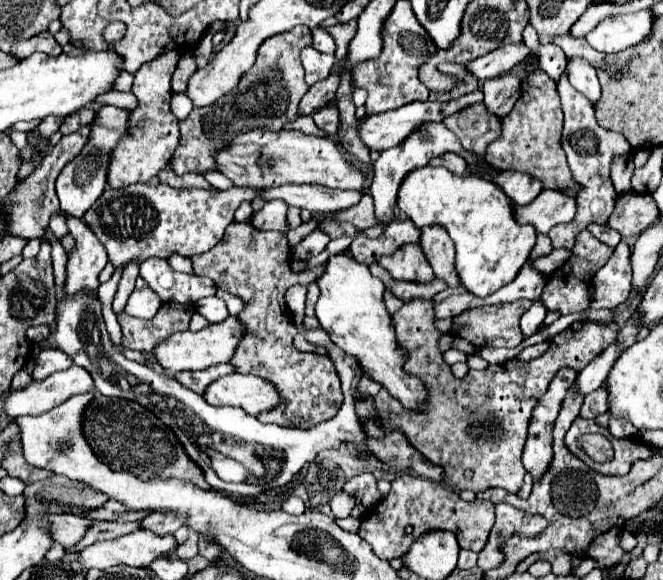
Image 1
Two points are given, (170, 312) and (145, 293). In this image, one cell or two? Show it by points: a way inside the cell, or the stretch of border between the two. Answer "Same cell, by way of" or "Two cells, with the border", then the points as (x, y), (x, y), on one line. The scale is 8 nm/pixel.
Two cells, with the border (124, 311), (133, 317), (152, 319), (163, 306), (163, 303)

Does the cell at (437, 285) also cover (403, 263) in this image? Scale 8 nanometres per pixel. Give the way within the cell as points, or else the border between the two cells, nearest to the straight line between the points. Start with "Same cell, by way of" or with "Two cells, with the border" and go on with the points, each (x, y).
Two cells, with the border (377, 263), (383, 269), (386, 269), (392, 275), (392, 278), (399, 281), (407, 280), (413, 281), (413, 283), (429, 283), (435, 277)

